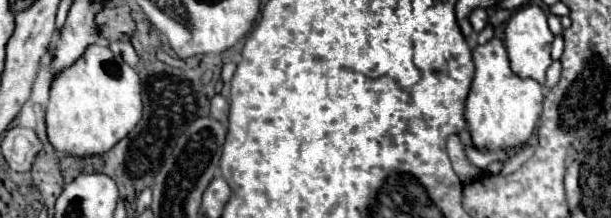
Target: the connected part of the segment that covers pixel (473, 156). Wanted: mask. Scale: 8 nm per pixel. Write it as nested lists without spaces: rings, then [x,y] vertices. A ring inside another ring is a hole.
[[[466,146],[466,156],[468,156],[468,162],[470,162],[472,166],[484,168],[484,166],[488,166],[490,162],[496,162],[496,160],[506,158],[508,152],[488,152],[488,154],[482,154],[482,152],[478,152],[476,148]]]

